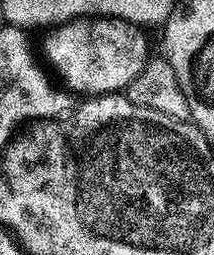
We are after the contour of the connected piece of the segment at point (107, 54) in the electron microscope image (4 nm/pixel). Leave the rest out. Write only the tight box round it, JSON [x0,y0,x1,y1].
[42,16,148,96]

